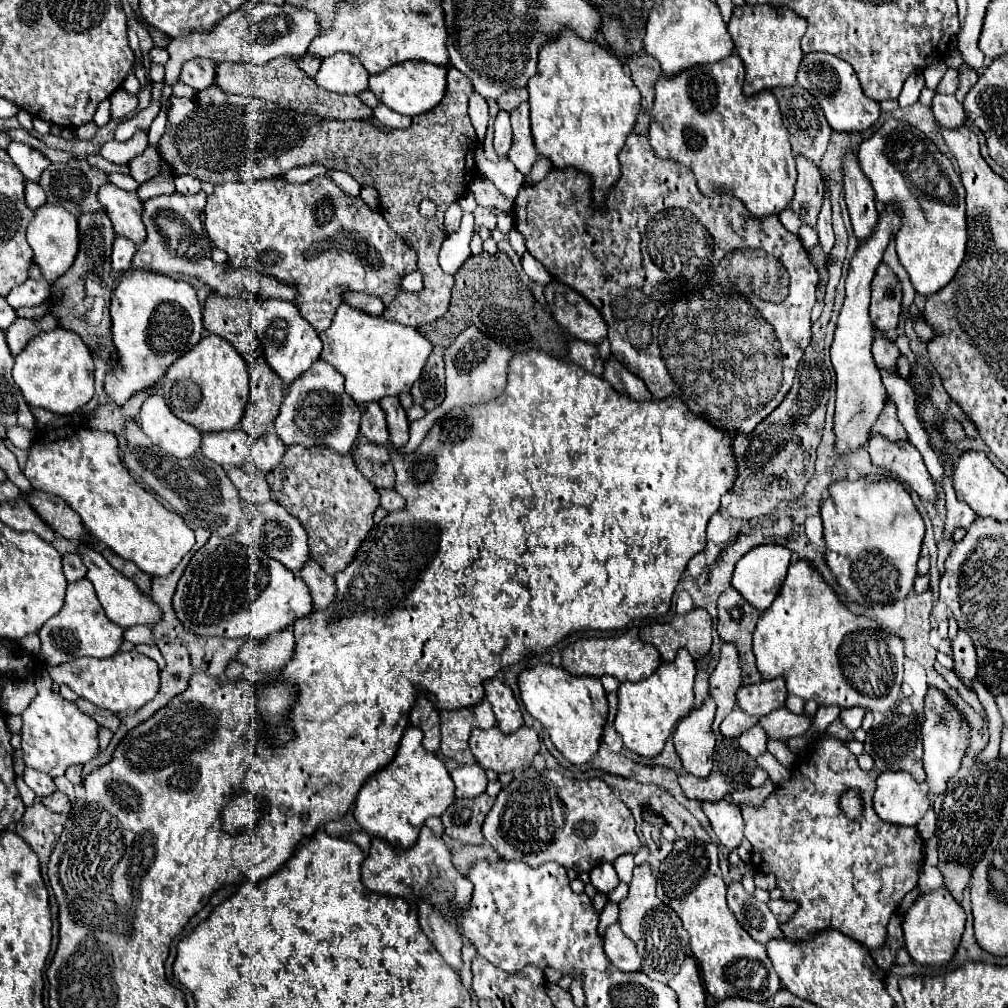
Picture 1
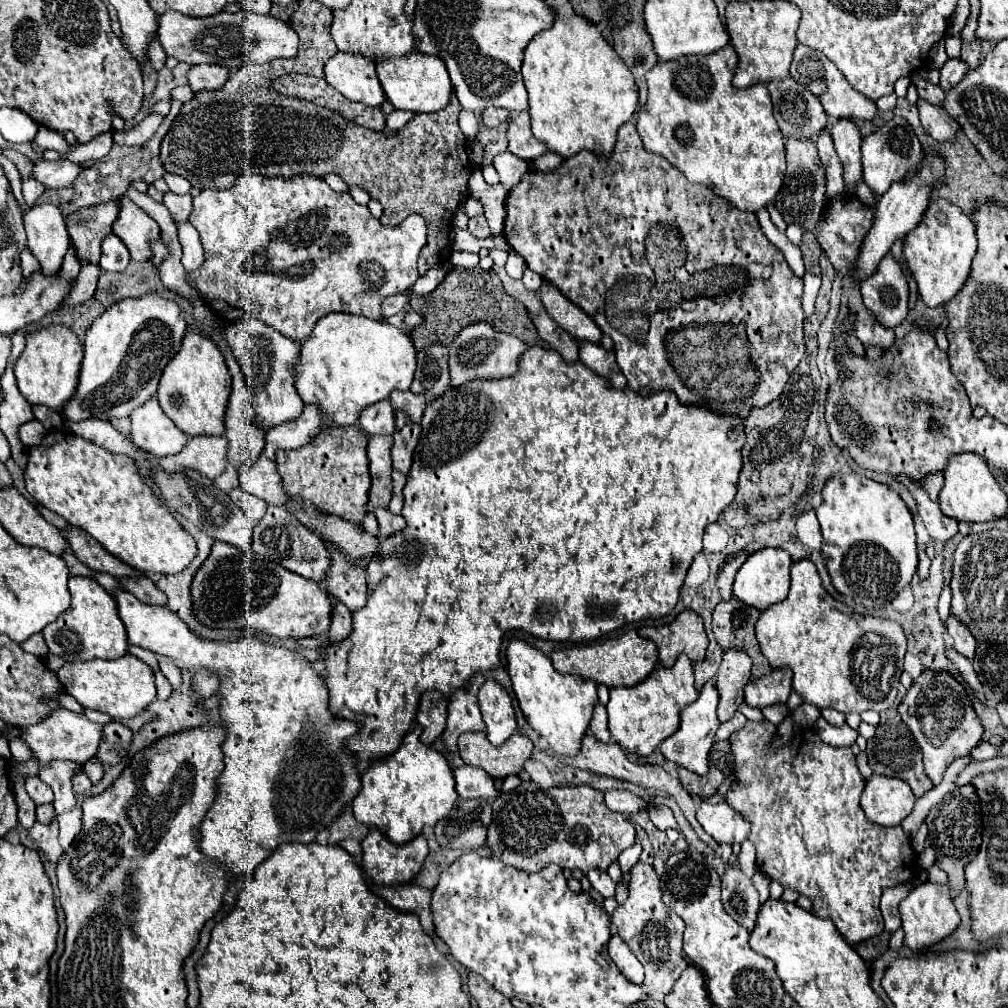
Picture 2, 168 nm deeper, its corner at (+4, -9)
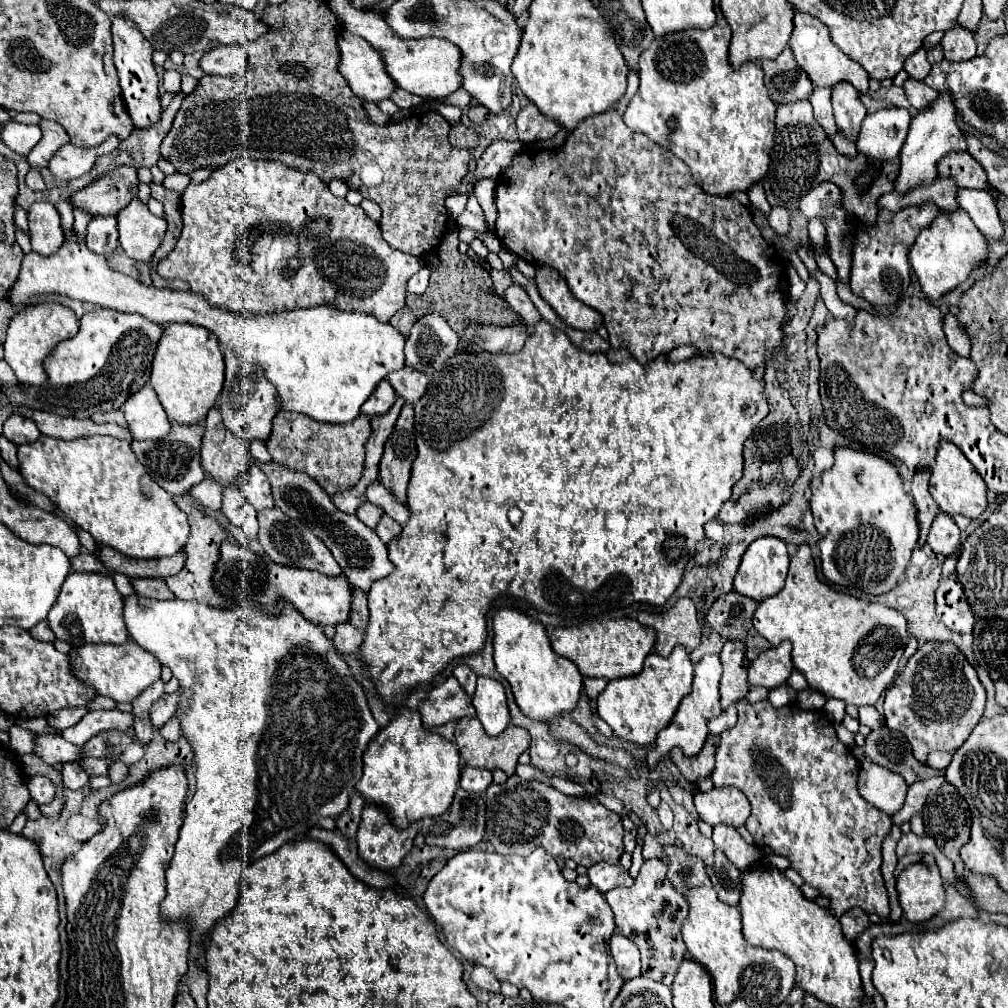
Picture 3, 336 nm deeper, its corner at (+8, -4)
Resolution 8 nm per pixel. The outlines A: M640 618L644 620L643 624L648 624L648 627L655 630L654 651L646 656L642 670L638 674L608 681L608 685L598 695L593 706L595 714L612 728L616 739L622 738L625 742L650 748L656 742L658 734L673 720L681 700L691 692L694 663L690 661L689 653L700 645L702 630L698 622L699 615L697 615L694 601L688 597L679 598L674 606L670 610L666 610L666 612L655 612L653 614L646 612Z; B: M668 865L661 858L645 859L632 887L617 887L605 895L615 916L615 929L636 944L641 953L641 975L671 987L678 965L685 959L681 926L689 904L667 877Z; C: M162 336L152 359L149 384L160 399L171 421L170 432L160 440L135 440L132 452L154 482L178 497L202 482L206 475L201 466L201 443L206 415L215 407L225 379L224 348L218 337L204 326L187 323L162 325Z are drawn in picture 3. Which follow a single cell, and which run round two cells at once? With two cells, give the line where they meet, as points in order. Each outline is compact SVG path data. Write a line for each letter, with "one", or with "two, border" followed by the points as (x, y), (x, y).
A: two, border (654, 652), (666, 657), (678, 644), (682, 645), (689, 652)
B: one
C: two, border (171, 421), (200, 423), (202, 425)

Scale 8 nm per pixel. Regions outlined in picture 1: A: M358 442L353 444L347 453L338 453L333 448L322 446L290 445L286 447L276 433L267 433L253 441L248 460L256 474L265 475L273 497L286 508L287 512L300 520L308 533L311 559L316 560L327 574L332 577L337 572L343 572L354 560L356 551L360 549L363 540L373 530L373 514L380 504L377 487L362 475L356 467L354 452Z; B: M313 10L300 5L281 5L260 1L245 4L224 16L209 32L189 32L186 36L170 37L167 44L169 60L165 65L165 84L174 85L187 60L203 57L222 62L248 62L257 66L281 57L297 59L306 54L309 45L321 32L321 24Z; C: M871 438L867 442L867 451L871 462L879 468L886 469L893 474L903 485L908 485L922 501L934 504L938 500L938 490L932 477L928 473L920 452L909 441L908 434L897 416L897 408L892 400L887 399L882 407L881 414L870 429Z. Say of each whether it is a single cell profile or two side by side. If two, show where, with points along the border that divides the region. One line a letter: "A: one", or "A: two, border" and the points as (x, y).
A: two, border (287, 447), (283, 451), (283, 456), (279, 462), (265, 475)
B: one
C: two, border (871, 437), (880, 434), (891, 441), (908, 441)

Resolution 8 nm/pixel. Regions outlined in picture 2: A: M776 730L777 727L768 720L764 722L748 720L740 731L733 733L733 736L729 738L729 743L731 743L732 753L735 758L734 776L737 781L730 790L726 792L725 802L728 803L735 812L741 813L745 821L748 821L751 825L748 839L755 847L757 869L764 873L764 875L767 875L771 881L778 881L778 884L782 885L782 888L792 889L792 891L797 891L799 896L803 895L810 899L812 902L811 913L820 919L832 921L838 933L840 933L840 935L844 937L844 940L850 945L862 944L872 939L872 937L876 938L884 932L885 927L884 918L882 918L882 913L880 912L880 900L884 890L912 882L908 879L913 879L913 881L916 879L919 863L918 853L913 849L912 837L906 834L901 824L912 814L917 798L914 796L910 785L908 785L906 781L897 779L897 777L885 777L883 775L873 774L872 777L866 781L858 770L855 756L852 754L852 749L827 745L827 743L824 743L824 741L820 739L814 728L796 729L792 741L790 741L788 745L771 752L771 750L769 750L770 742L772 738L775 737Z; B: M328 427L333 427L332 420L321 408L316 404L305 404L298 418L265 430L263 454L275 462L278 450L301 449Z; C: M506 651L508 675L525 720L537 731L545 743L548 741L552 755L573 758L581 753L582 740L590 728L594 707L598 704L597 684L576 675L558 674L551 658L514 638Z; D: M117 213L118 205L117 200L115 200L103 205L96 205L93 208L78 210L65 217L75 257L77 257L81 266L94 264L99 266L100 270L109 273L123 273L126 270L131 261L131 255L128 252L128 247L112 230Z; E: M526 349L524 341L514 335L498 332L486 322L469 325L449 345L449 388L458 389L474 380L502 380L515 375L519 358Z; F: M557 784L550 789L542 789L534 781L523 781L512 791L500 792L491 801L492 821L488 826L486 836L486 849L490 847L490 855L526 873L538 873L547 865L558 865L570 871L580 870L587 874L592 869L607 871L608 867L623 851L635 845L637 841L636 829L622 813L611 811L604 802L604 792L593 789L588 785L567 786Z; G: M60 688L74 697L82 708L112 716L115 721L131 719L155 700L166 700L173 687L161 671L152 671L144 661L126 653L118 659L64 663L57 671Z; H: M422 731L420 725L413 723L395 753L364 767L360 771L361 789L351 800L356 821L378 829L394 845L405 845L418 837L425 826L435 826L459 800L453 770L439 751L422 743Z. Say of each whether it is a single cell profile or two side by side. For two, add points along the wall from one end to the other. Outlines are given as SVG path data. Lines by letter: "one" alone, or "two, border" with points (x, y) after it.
A: two, border (867, 781), (860, 796), (864, 816), (882, 827), (900, 826)
B: one
C: one
D: two, border (112, 233), (101, 243), (98, 259), (99, 265)
E: one
F: one
G: two, border (153, 671), (154, 685), (157, 699)
H: one

